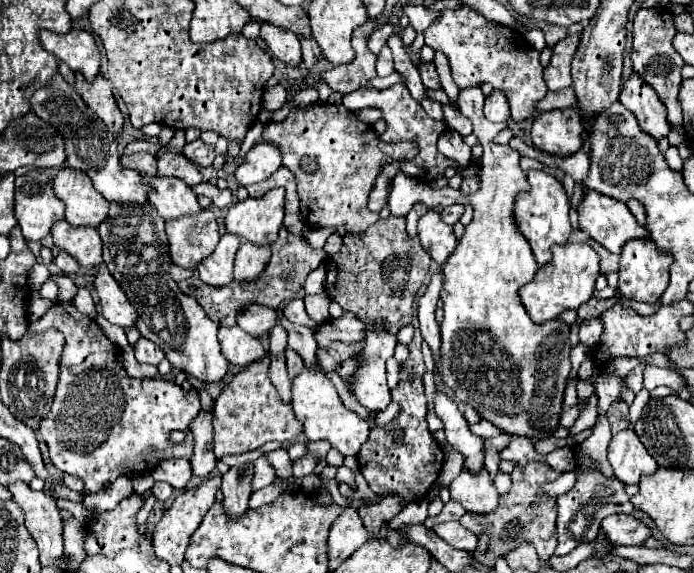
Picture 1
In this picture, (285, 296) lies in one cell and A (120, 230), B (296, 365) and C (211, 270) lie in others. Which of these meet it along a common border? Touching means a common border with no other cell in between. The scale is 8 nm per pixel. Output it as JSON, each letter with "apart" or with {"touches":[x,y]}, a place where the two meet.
{"A":{"touches":[203,309]},"B":"apart","C":{"touches":[217,286]}}

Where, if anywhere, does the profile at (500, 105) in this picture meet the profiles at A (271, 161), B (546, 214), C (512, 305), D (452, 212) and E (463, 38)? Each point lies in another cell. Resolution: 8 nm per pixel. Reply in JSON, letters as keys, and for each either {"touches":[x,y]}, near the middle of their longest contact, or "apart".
{"A":"apart","B":"apart","C":{"touches":[486,117]},"D":"apart","E":{"touches":[506,100]}}

